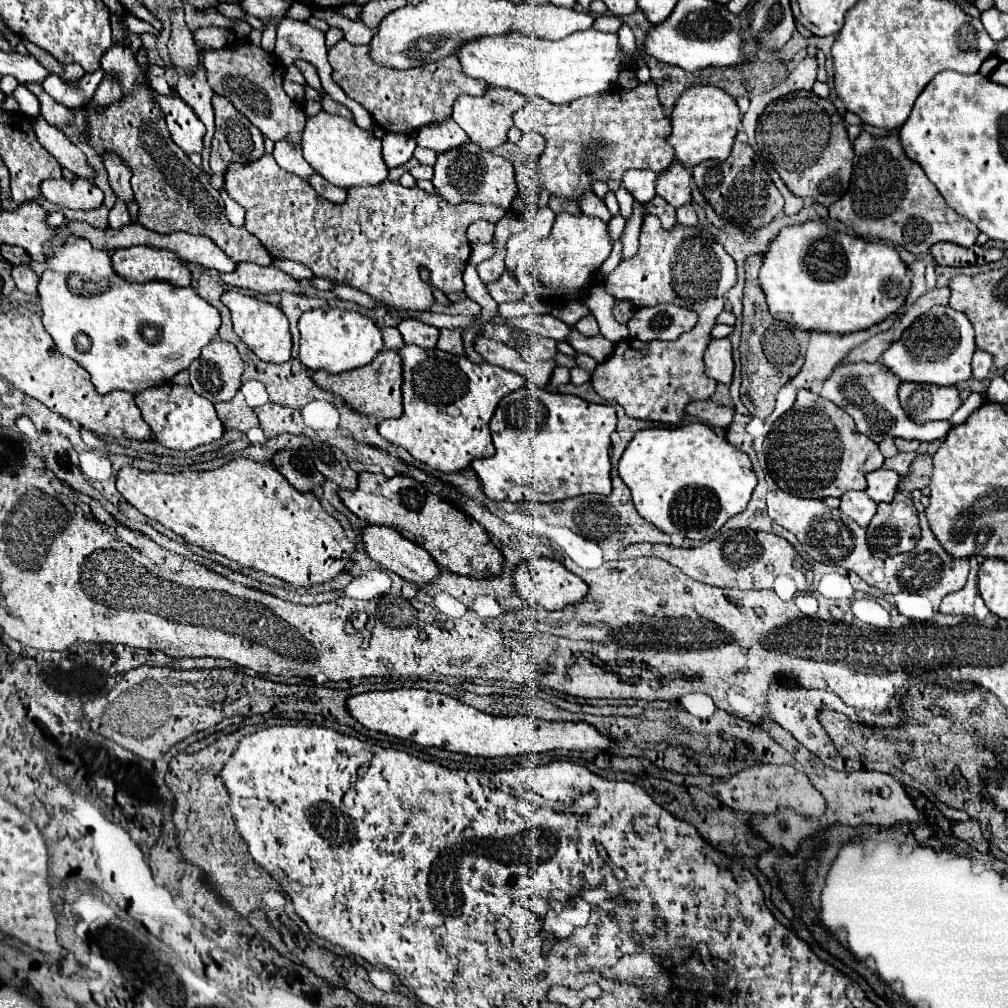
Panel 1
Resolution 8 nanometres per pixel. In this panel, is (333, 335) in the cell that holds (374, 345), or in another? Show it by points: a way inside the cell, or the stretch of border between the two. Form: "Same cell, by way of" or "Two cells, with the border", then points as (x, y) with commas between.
Same cell, by way of (374, 333), (353, 341)

